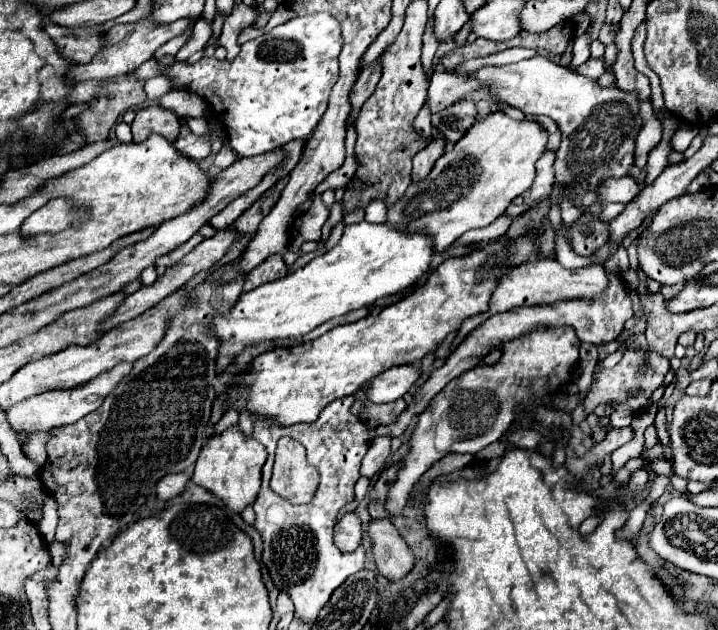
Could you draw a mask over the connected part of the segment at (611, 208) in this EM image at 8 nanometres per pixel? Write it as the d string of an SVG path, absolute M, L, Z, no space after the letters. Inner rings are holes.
M605 204L605 206L603 206L603 212L599 214L599 220L601 220L601 222L609 222L609 220L615 218L617 214L621 214L621 210L623 210L623 204Z

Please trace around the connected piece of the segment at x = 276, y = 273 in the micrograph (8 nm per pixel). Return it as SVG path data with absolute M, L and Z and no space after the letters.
M269 256L261 266L253 268L247 276L245 276L245 284L243 284L243 292L249 292L265 282L273 282L277 278L283 278L287 274L287 266L283 262L281 256Z

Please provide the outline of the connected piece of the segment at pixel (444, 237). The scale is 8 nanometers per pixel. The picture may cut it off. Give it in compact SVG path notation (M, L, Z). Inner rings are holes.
M491 112L485 118L477 120L465 136L453 144L451 150L447 150L433 166L431 174L421 180L419 184L411 184L405 198L393 206L393 210L387 210L387 222L393 222L397 230L409 230L409 232L429 232L433 236L433 244L437 252L443 252L447 246L451 246L463 232L471 228L483 228L489 226L495 218L499 218L511 200L525 190L531 188L537 170L535 162L543 156L547 150L547 132L539 122L533 120L513 120L505 112Z

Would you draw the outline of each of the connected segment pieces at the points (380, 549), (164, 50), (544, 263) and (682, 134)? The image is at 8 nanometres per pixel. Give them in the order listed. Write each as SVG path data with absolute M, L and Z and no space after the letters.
M389 518L371 520L369 536L373 540L377 572L391 582L403 580L411 572L415 556L409 544L397 532L397 528L389 522Z
M187 32L185 36L177 36L177 38L173 38L173 40L169 40L167 44L163 44L157 52L155 52L155 58L163 58L163 56L175 56L177 54L177 50L189 40L189 36L191 36L191 32Z
M541 258L541 260L535 260L535 262L521 264L521 266L513 268L513 270L509 272L509 276L501 276L501 282L499 282L499 286L497 286L495 292L493 292L489 312L479 314L479 316L469 318L467 322L463 322L461 330L457 332L451 345L451 352L457 348L459 342L462 342L463 338L465 338L475 326L479 326L479 324L481 324L485 318L489 318L491 314L505 312L505 310L519 308L519 306L545 306L545 304L555 304L555 302L561 302L561 300L595 298L595 296L599 296L601 292L605 292L607 286L609 286L609 276L607 276L605 268L599 266L599 264L585 266L585 268L575 268L575 270L567 270L567 268L563 268L557 260L551 260L551 258Z
M681 126L681 128L673 134L673 138L671 138L671 146L673 146L673 150L677 150L677 152L685 152L685 150L689 148L689 144L691 144L691 140L693 140L695 134L697 134L697 128Z

